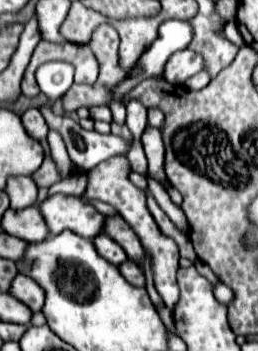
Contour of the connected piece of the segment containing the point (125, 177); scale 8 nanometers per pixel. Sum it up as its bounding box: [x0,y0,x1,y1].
[85,156,179,309]

